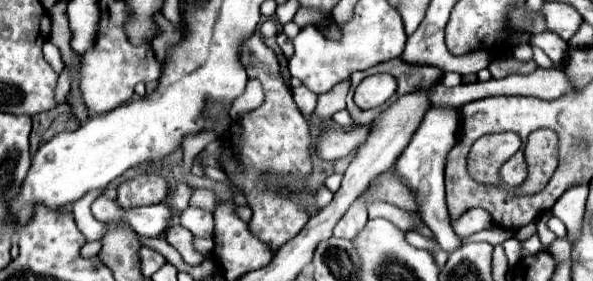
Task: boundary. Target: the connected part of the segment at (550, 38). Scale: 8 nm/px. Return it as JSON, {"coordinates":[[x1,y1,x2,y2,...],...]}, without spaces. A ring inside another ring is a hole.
{"coordinates":[[555,33,535,35,535,37,531,37,531,43,541,47,547,53,547,57,555,63,555,67,561,67,561,61,565,61,565,53,567,53,569,45,561,37,557,37]]}

